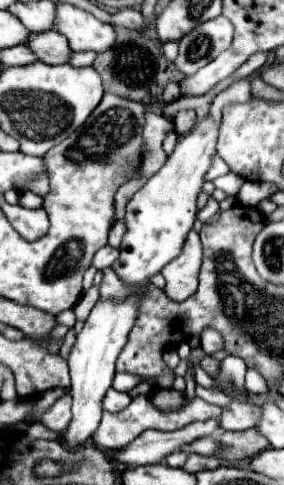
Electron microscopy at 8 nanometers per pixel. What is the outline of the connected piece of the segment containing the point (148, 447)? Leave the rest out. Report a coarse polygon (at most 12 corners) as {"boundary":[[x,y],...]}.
{"boundary":[[194,421],[162,433],[144,431],[116,453],[118,463],[152,465],[182,445],[218,431]]}

